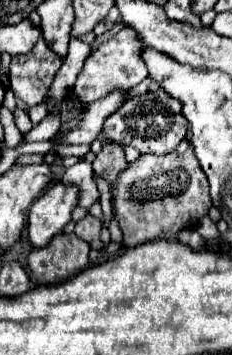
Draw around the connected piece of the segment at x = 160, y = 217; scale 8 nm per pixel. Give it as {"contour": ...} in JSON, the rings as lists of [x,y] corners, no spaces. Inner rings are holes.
{"contour":[[[173,151],[163,157],[141,155],[119,173],[113,187],[113,215],[119,219],[125,247],[137,247],[167,235],[175,237],[183,229],[193,229],[207,211],[209,183],[191,151]]]}

